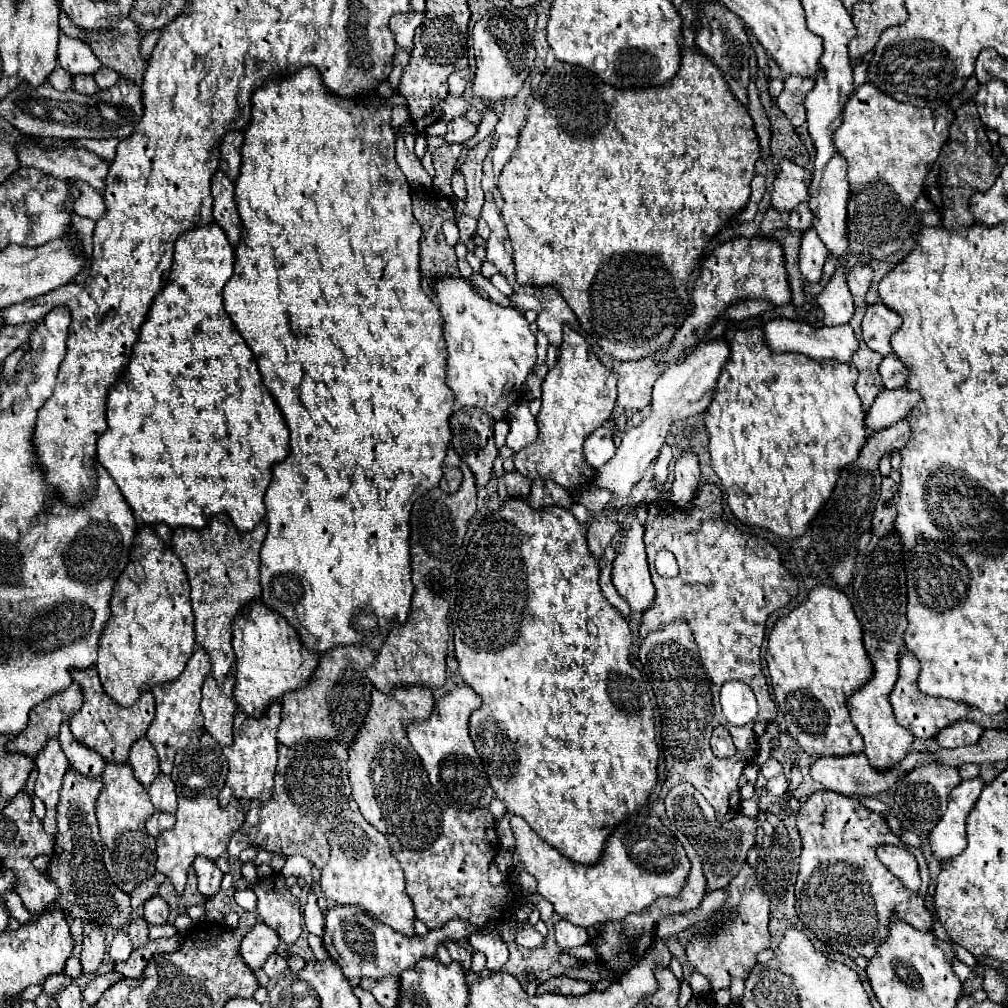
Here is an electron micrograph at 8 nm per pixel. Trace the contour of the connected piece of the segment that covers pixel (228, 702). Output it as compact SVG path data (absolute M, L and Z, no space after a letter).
M235 670L227 674L223 682L217 682L213 676L207 676L203 682L203 700L201 712L205 718L205 730L217 738L223 746L233 744L233 716L235 716Z

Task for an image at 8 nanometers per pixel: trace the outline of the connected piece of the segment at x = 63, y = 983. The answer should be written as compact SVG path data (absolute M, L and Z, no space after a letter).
M63 972L63 974L57 974L57 976L53 976L53 978L47 978L45 984L43 984L43 988L45 988L45 992L47 992L49 996L53 996L55 992L67 988L71 982L73 982L71 976L67 976L67 974Z

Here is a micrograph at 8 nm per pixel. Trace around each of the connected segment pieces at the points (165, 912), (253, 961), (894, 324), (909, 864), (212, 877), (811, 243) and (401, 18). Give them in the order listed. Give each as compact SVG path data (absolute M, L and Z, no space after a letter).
M153 896L149 898L149 902L145 902L145 920L149 924L167 924L169 918L169 906L161 896Z
M255 924L241 940L239 956L251 970L257 970L277 950L277 944L279 944L279 938L273 928L265 924Z
M871 304L867 306L863 316L863 340L875 352L887 356L893 352L889 346L889 338L895 330L899 330L899 326L901 318L897 312L889 310L883 304Z
M879 846L877 858L887 866L887 870L891 870L899 878L899 882L905 888L909 888L911 892L919 890L921 878L919 878L917 860L913 854L909 854L905 848L899 848L899 846Z
M197 856L193 862L193 870L197 874L197 890L203 896L213 896L219 892L219 884L223 878L223 872L217 868L215 860L209 860L205 856Z
M813 228L805 230L801 236L801 252L799 252L799 268L807 282L819 282L823 274L823 264L827 260L827 250L819 240Z
M409 10L405 14L395 14L389 22L389 28L393 30L395 34L395 40L401 48L405 48L407 52L413 50L413 34L415 34L415 28L421 24L425 14L419 14L415 10Z

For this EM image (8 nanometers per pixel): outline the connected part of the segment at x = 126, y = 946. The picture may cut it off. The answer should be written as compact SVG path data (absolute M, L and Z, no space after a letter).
M119 932L113 942L111 942L111 950L109 950L109 958L113 962L123 962L129 958L129 954L133 952L133 944L131 938L127 936L127 932Z

